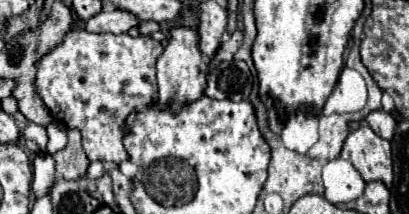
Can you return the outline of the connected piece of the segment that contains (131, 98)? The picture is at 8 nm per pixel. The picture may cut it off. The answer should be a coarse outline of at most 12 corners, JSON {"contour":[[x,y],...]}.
{"contour":[[82,28],[38,64],[54,120],[122,162],[122,124],[156,96],[150,36]]}

